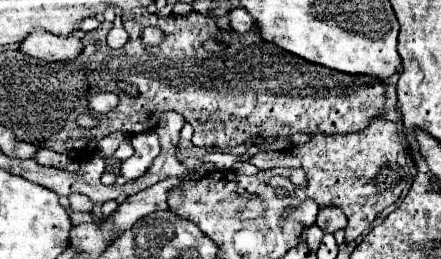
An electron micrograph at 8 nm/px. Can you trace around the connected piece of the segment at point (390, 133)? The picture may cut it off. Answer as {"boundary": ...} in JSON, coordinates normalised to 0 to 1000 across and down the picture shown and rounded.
{"boundary":[[[850,456],[841,471],[841,486],[832,486],[819,510],[746,517],[746,525],[714,517],[696,556],[660,564],[660,571],[646,571],[637,587],[587,587],[587,595],[569,602],[565,625],[592,656],[610,656],[610,649],[628,649],[628,641],[687,649],[692,687],[696,687],[692,749],[701,764],[710,764],[723,795],[760,788],[782,819],[787,838],[782,938],[796,938],[800,927],[810,927],[819,903],[828,903],[828,888],[841,873],[841,857],[855,842],[855,826],[864,811],[873,811],[878,795],[896,788],[905,772],[909,741],[923,726],[923,687],[932,680],[932,618],[923,618],[923,579],[918,579],[909,541],[914,541],[914,525],[909,525],[900,471],[882,471],[873,456]]]}

